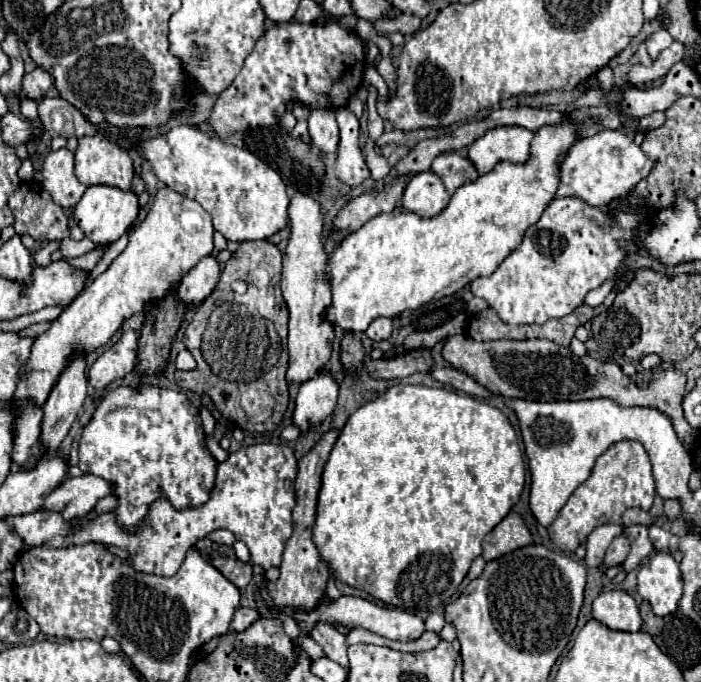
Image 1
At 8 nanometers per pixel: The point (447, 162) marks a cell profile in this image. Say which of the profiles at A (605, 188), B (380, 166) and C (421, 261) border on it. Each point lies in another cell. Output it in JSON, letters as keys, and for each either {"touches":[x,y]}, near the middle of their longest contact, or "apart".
{"A":"apart","B":"apart","C":{"touches":[465,183]}}

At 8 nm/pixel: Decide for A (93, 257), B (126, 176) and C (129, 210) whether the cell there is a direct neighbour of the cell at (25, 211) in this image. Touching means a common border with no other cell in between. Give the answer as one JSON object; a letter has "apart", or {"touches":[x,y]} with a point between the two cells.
{"A":{"touches":[82,254]},"B":"apart","C":{"touches":[91,240]}}

